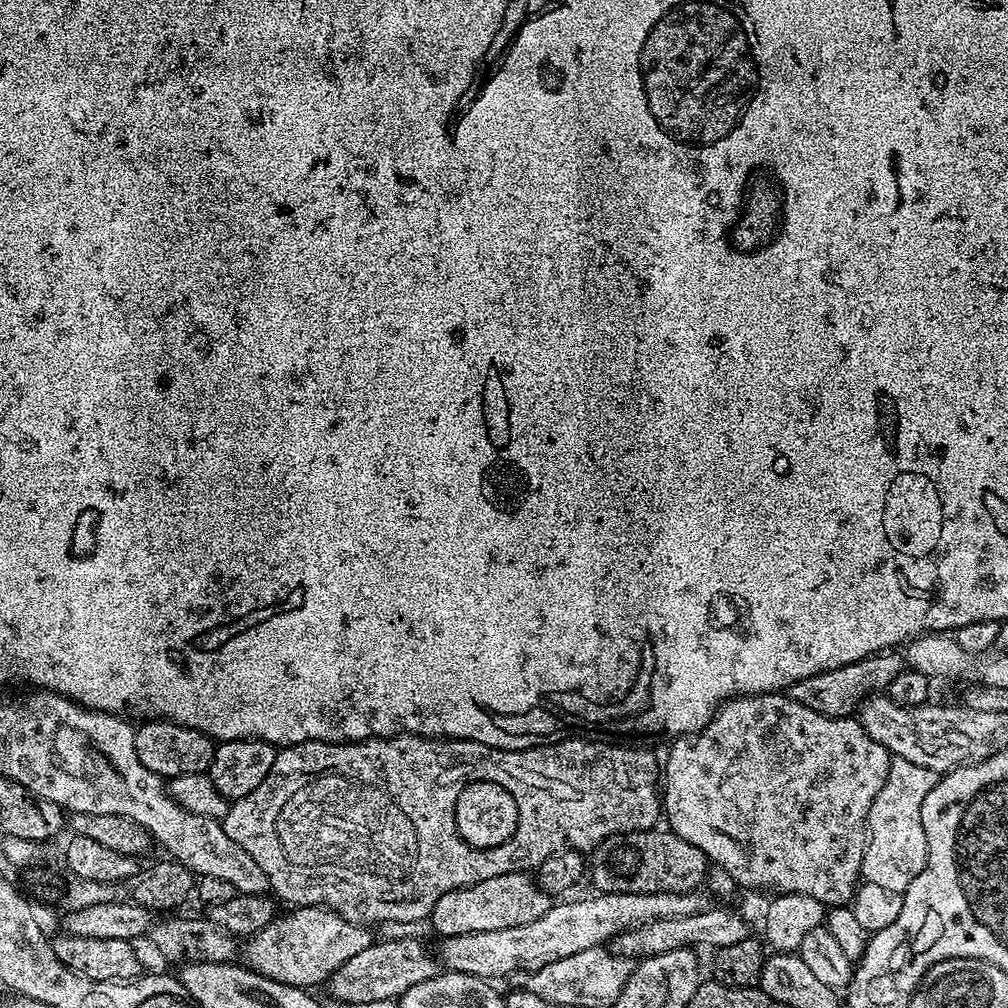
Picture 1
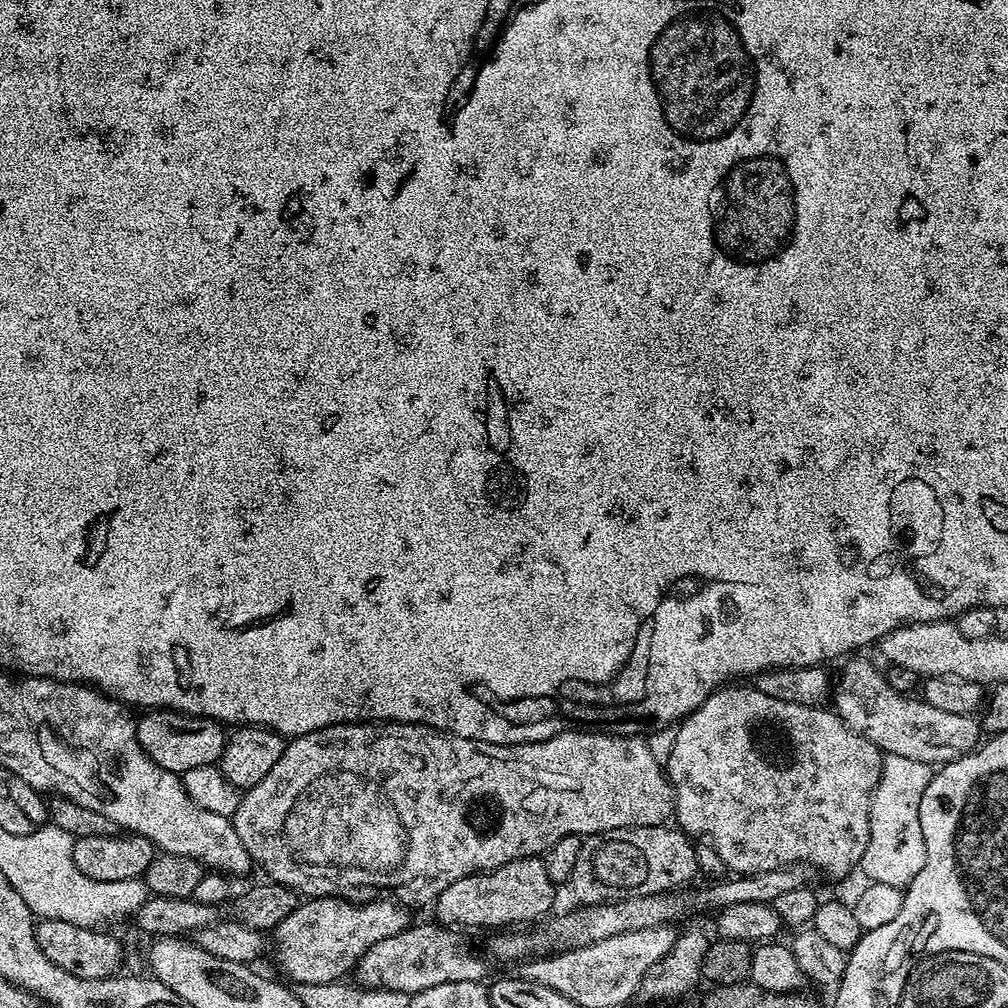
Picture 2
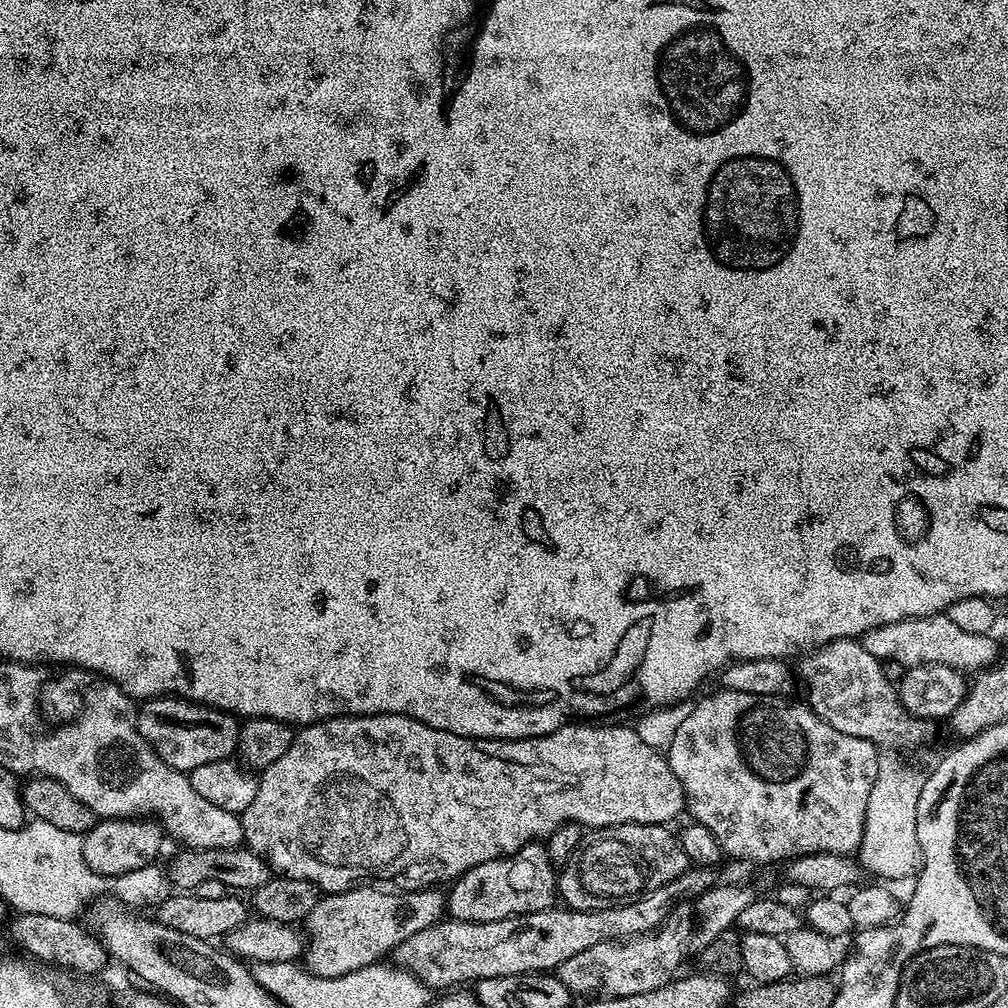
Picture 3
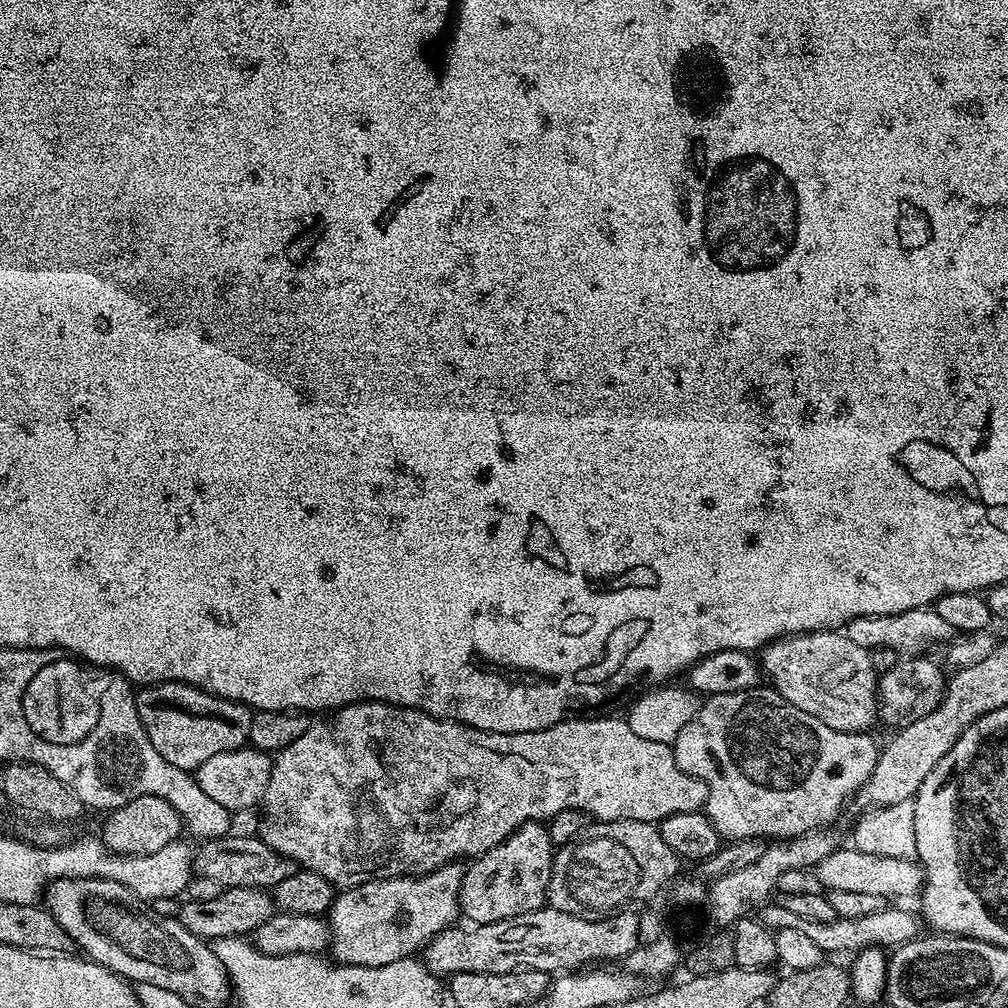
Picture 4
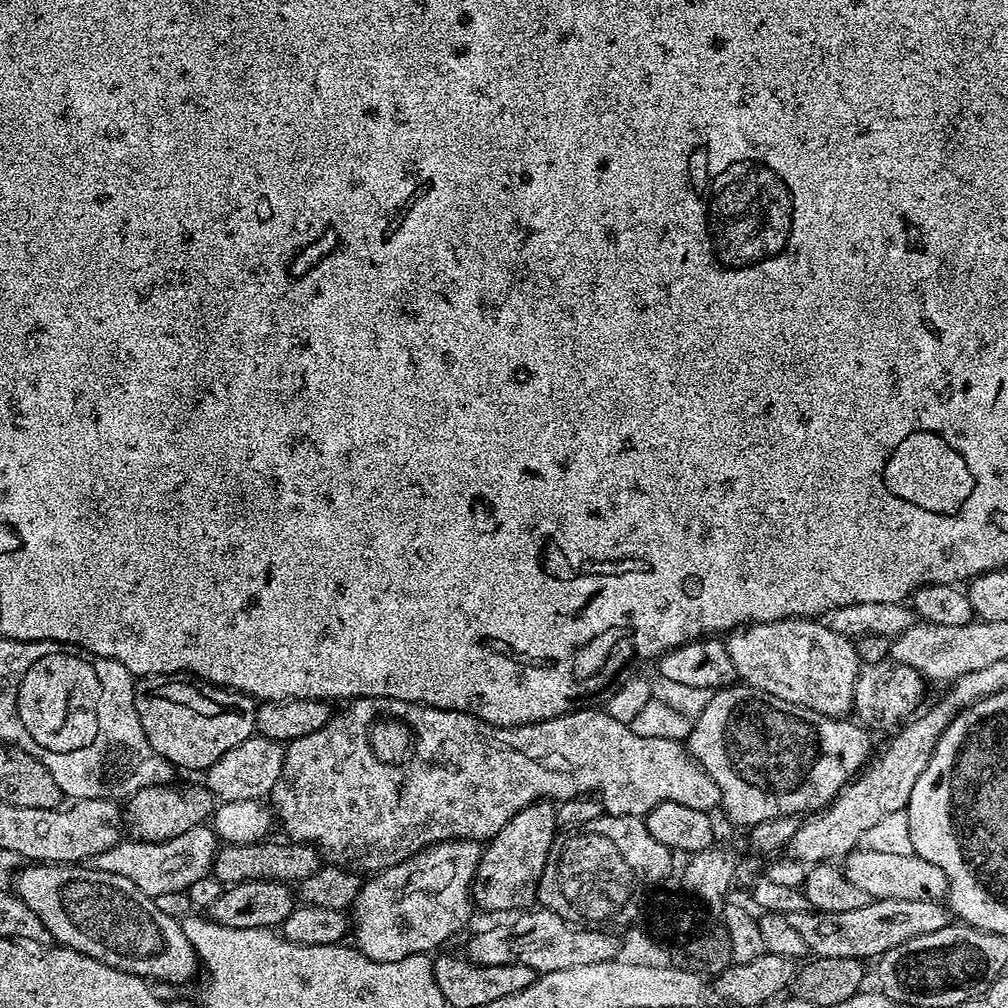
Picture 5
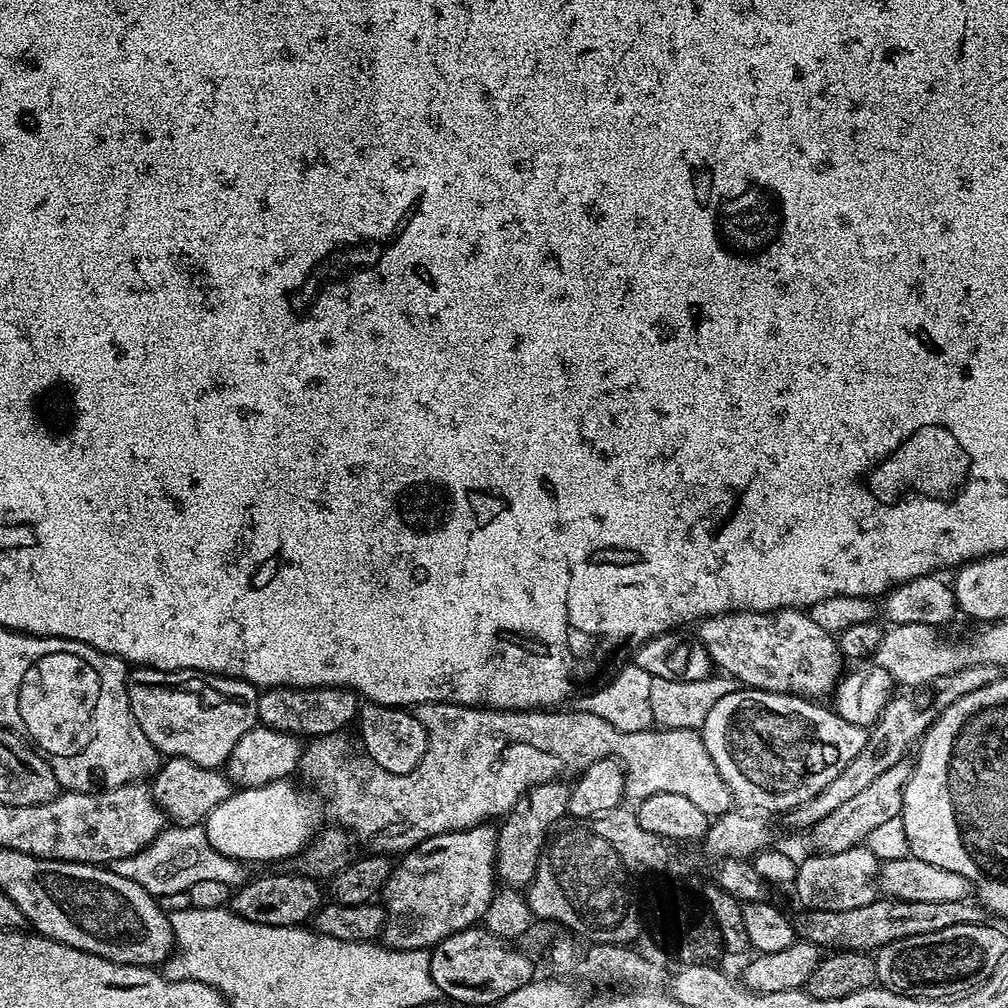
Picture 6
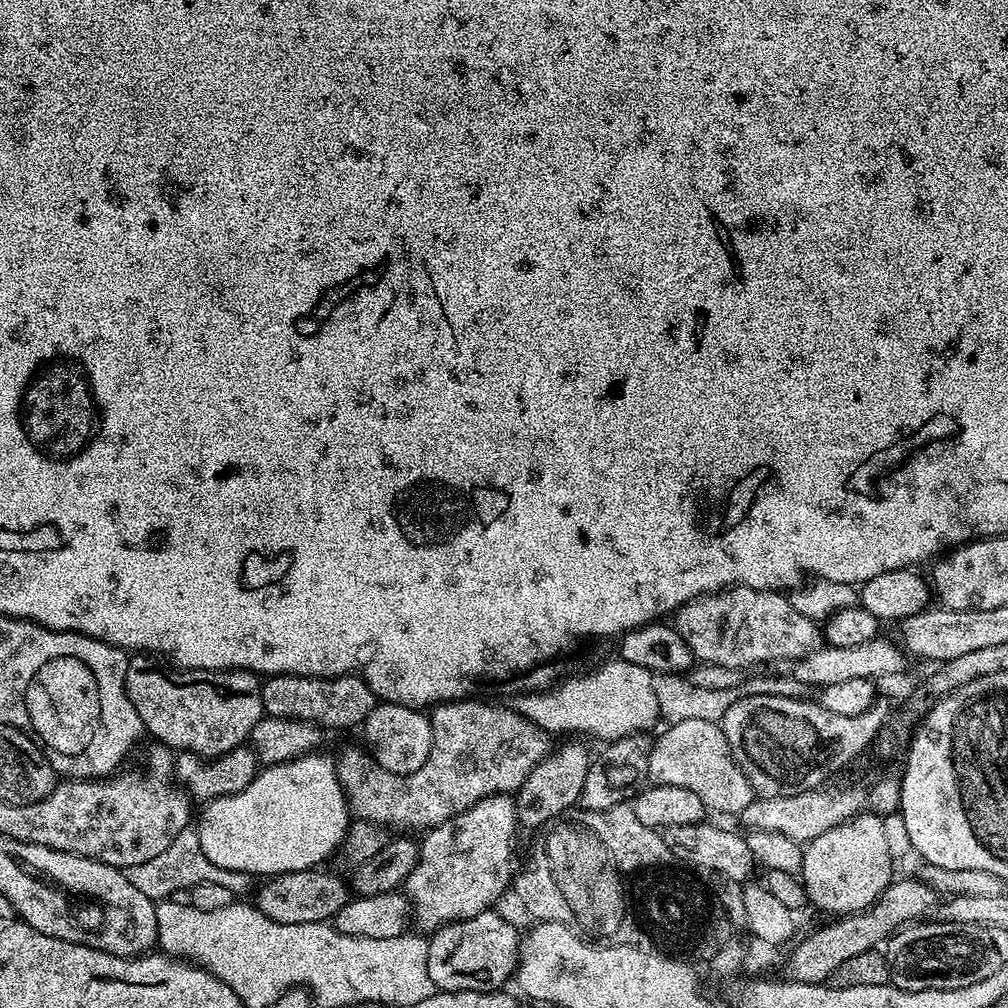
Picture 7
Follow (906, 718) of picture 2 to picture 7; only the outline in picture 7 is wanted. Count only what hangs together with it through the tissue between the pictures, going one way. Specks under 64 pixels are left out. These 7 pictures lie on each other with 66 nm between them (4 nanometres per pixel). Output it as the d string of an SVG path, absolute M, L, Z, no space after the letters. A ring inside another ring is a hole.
M741 584L683 604L674 613L674 627L697 661L737 670L779 660L795 662L822 644L817 621L798 614L784 592L762 592Z

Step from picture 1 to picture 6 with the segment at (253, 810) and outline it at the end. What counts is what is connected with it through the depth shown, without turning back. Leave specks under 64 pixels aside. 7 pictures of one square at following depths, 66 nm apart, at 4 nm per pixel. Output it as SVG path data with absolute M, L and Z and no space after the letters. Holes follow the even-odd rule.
M418 704L414 709L415 716L425 727L428 735L428 749L425 756L422 758L420 764L416 769L408 774L392 774L387 770L382 769L376 765L374 761L361 750L357 745L351 744L347 740L347 735L344 732L335 732L329 736L318 736L309 739L303 745L300 754L299 771L304 772L304 776L317 788L318 791L324 795L324 800L328 803L328 812L333 816L335 823L340 828L347 830L349 833L355 834L361 841L372 840L371 851L376 854L403 854L417 848L423 840L434 838L438 834L446 834L447 832L461 832L467 828L473 828L479 824L486 824L489 822L499 821L501 818L508 815L510 809L518 802L518 798L522 798L522 794L526 794L536 784L545 784L551 780L560 780L563 777L563 772L566 775L575 777L581 774L592 763L599 760L613 757L622 762L626 769L624 777L624 796L632 802L639 802L650 798L654 794L682 794L682 798L689 799L694 802L694 806L698 806L702 810L702 814L706 814L710 818L720 817L727 812L733 811L734 801L732 799L732 790L728 783L722 778L722 774L718 770L718 766L714 762L714 758L708 753L708 748L704 744L704 737L697 729L674 729L661 727L658 732L655 730L647 730L643 732L623 732L615 729L614 726L606 722L604 718L596 716L596 714L584 712L581 710L574 710L574 712L560 712L564 710L533 710L531 712L498 712L491 708L467 708L461 704Z

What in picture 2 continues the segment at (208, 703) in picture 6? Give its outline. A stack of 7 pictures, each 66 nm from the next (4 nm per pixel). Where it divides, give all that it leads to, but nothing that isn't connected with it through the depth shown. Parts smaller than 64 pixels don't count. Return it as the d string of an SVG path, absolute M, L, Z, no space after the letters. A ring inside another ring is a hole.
M148 710L141 716L144 717L135 721L136 737L144 753L158 766L162 766L162 770L183 774L198 766L213 766L224 753L225 729L217 721L167 710Z

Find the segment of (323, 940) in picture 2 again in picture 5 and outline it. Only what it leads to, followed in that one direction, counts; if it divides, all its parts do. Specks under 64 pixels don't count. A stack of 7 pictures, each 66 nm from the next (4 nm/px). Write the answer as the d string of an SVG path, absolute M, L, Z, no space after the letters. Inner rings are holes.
M448 840L398 862L398 866L390 866L369 875L361 883L358 898L350 909L354 936L356 932L355 947L374 962L398 962L402 958L435 953L439 944L446 943L451 936L458 935L467 926L468 919L474 913L472 883L478 870L481 851L477 841Z

